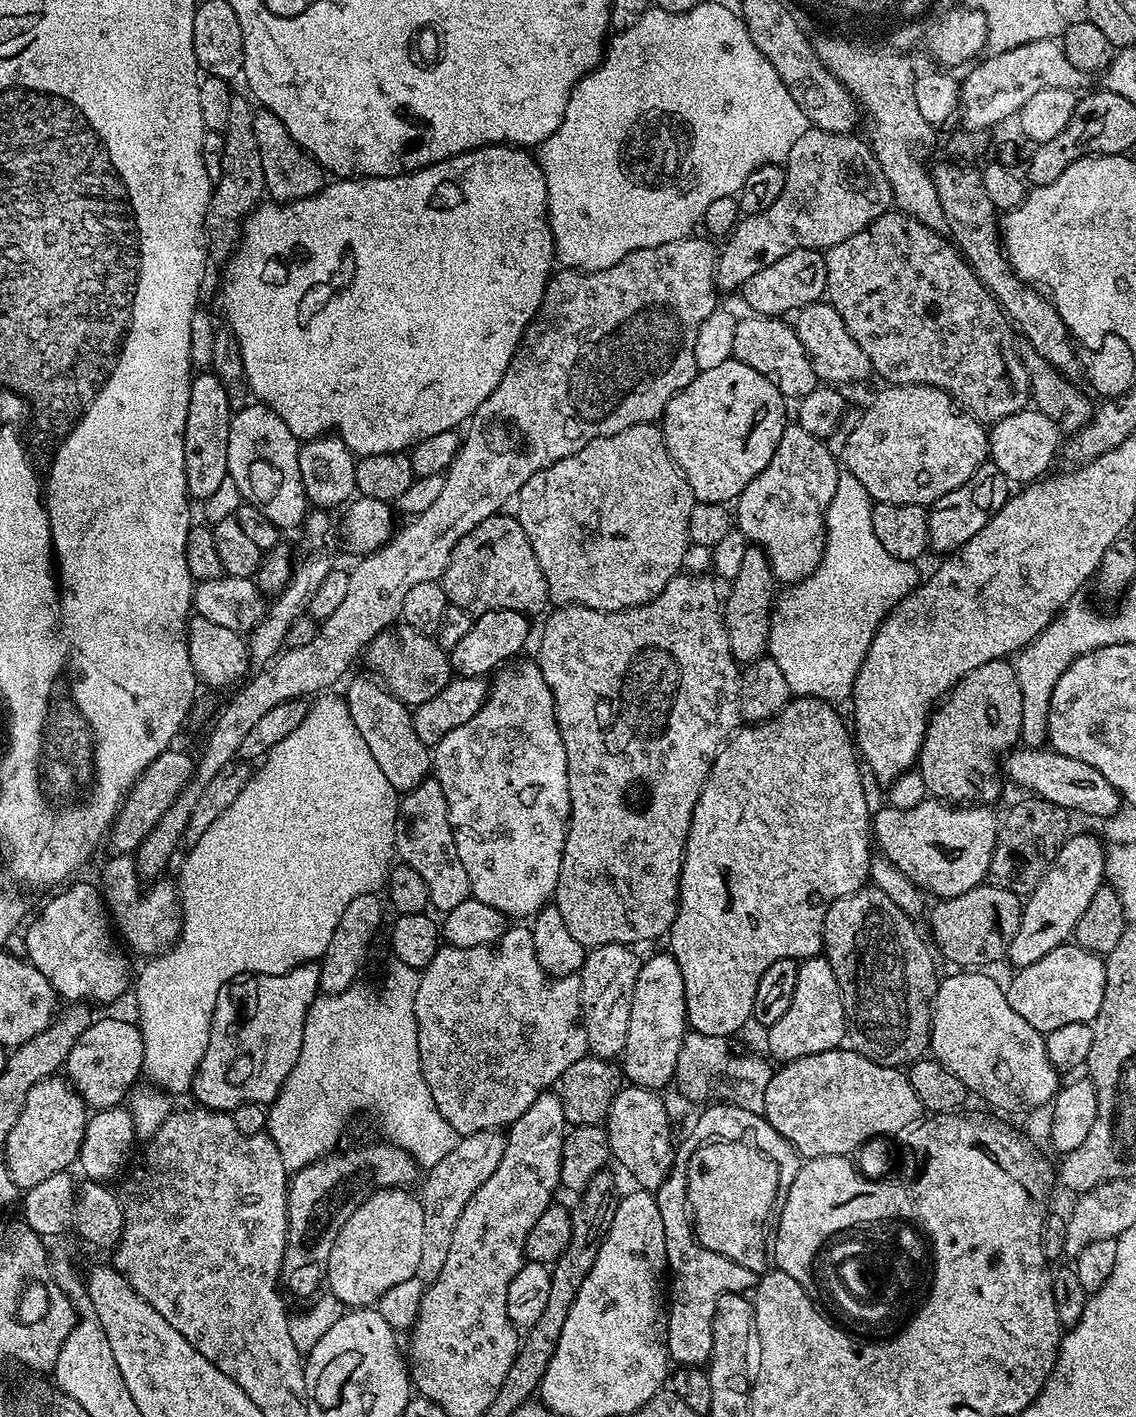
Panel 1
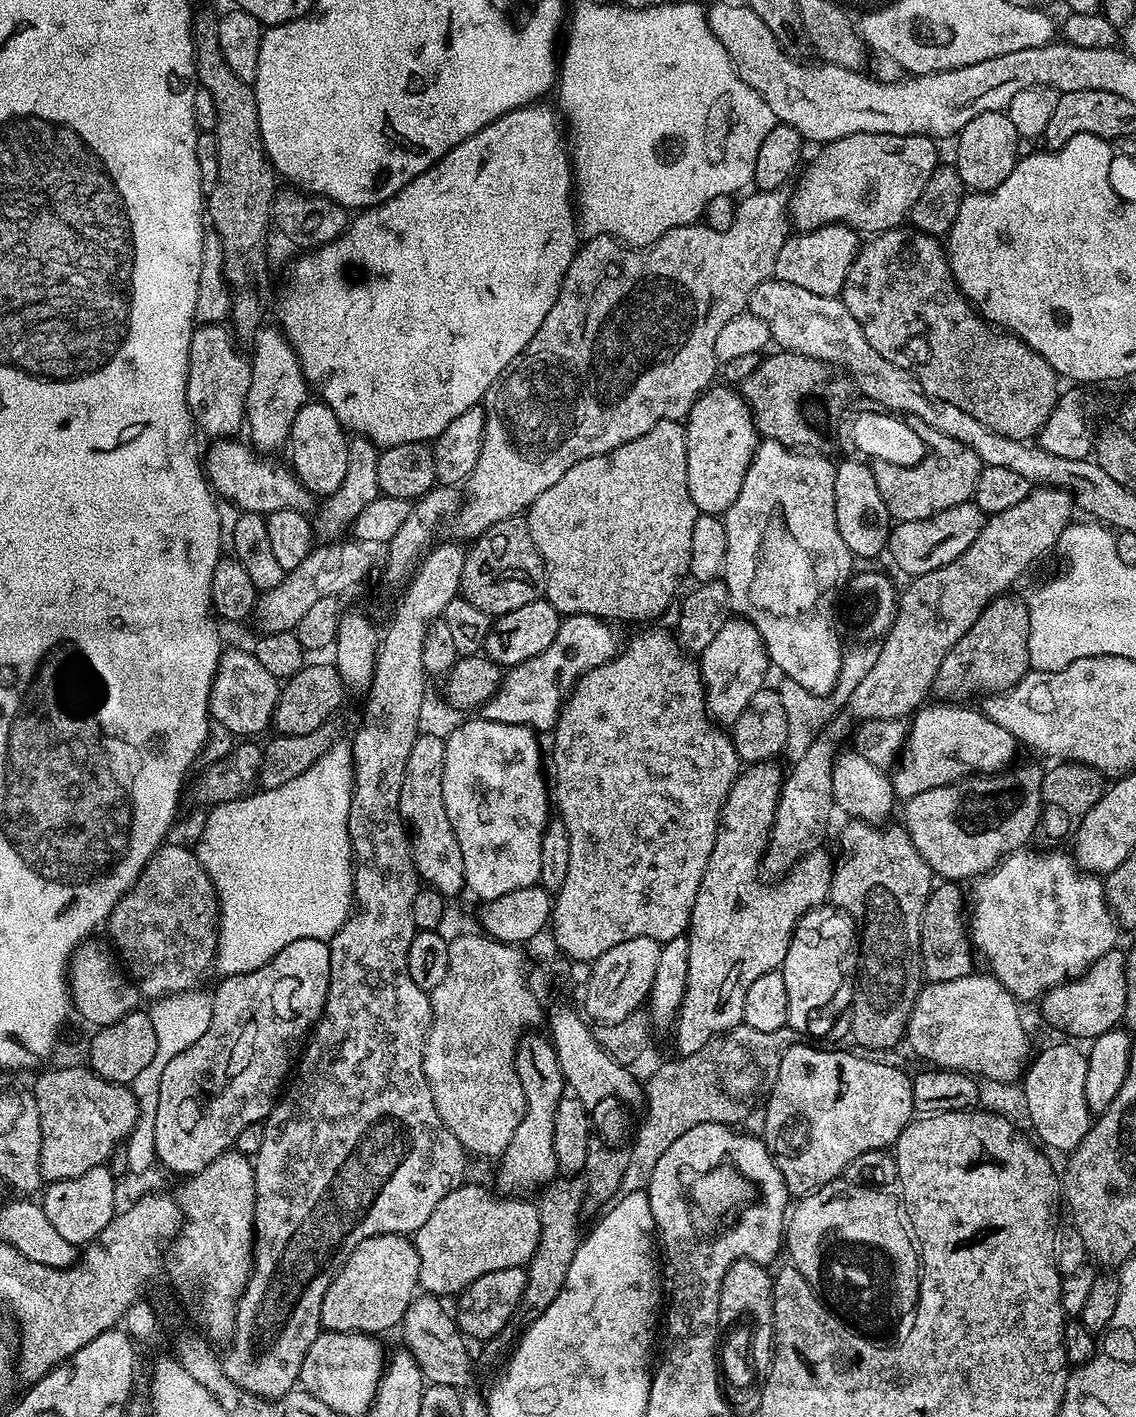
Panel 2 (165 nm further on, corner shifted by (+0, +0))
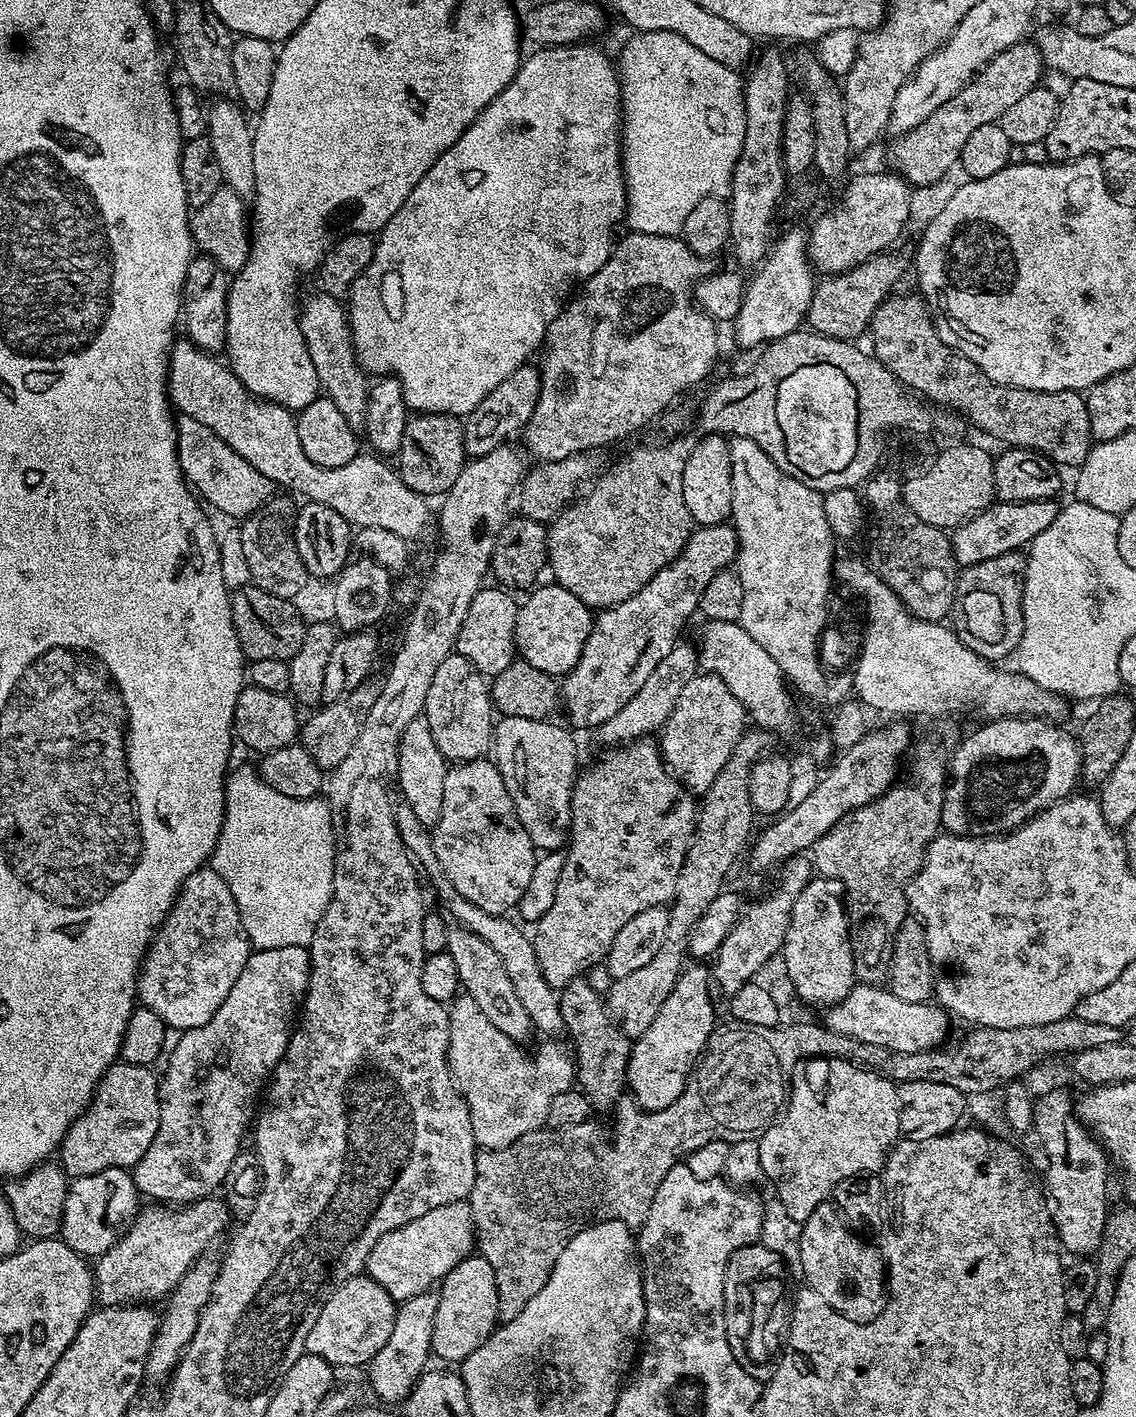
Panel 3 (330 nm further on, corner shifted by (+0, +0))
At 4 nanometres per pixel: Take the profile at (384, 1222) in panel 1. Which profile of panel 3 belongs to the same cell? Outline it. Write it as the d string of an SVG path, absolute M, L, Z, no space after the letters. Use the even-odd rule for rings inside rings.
M367 1274L352 1276L346 1282L339 1284L334 1294L330 1294L330 1298L322 1306L314 1326L310 1326L310 1334L306 1334L304 1351L309 1356L322 1358L337 1369L356 1368L359 1364L367 1365L374 1358L374 1354L378 1354L378 1350L386 1346L390 1330L394 1330L397 1307L397 1301L392 1300L390 1294L386 1294L386 1290L382 1290L382 1286L378 1286L378 1282L374 1282Z

